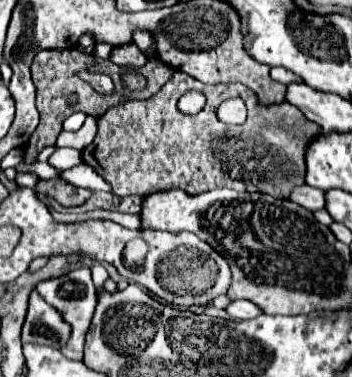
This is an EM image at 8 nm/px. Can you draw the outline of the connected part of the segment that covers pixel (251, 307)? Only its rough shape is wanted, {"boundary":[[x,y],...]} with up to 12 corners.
{"boundary":[[231,300],[225,312],[237,320],[261,314],[249,300]]}

